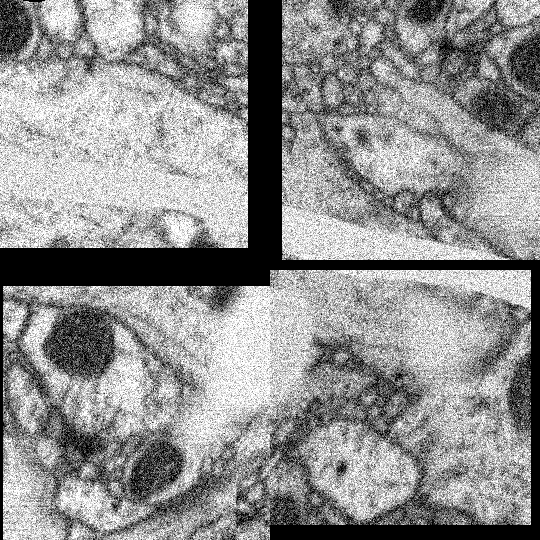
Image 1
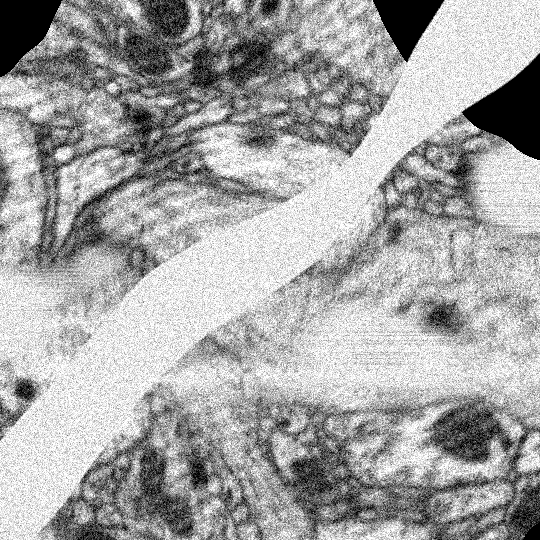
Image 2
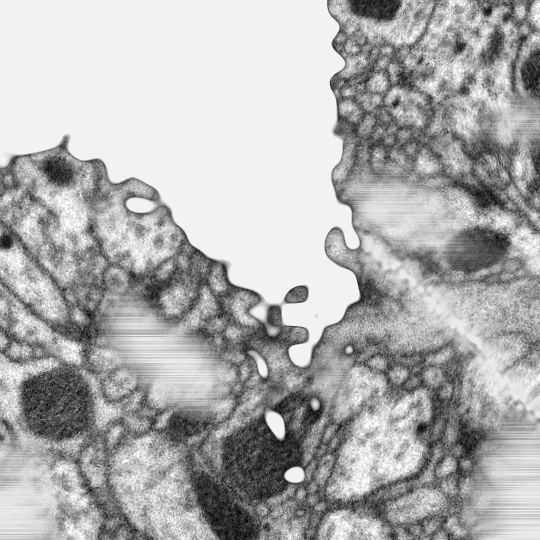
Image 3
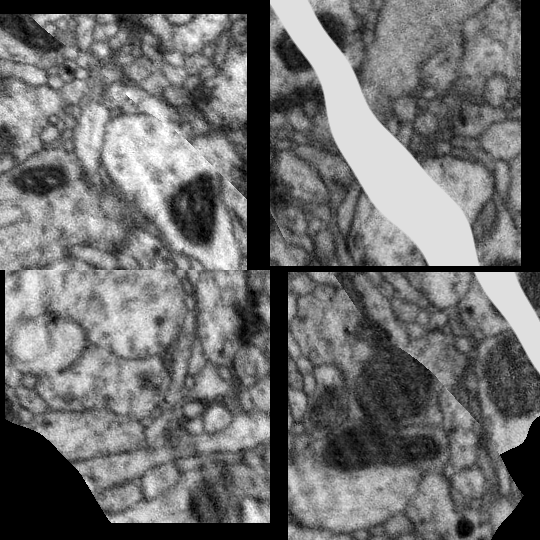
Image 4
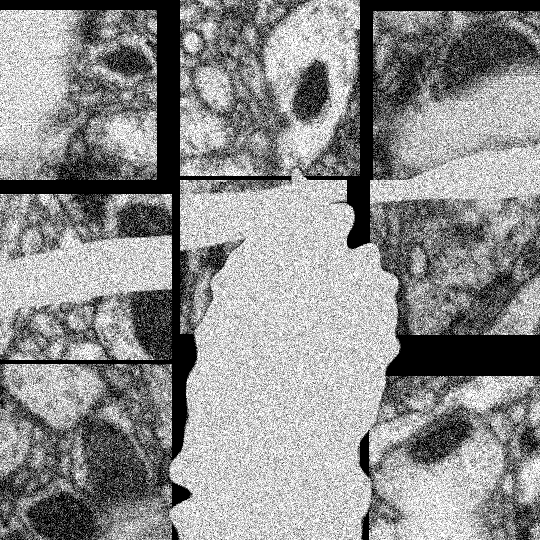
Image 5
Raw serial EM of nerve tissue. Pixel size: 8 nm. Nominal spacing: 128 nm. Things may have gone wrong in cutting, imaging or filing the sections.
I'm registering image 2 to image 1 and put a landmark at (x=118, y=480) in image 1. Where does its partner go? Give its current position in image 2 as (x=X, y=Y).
(x=342, y=507)

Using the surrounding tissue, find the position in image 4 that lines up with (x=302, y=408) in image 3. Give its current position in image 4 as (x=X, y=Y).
(x=369, y=335)

